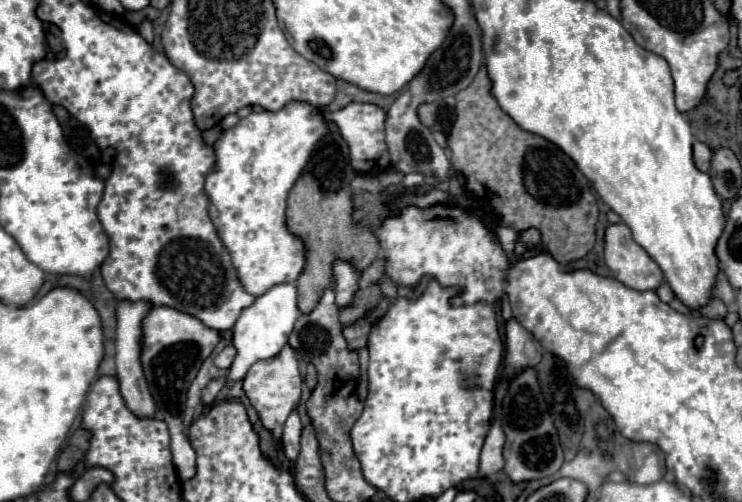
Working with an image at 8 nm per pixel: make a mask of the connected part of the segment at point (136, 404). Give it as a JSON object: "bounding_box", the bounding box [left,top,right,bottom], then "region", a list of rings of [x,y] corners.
{"bounding_box":[117,302,155,418],"region":[[[119,302],[117,306],[117,380],[121,388],[121,396],[125,400],[125,406],[139,418],[153,418],[155,416],[155,402],[149,394],[147,380],[141,370],[141,320],[145,318],[149,306],[145,302]]]}

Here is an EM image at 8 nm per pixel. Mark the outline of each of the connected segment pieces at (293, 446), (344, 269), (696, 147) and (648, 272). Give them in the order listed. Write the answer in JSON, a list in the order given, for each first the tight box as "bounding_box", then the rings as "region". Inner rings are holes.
[{"bounding_box":[283,410,301,462],"region":[[[297,410],[287,418],[285,422],[285,430],[283,430],[283,452],[285,452],[285,458],[289,462],[295,462],[297,460],[297,454],[299,454],[299,438],[301,438],[301,420],[299,420],[299,414]]]},{"bounding_box":[333,260,359,306],"region":[[[337,260],[333,264],[333,276],[335,276],[335,296],[337,296],[337,306],[347,306],[353,300],[353,294],[357,290],[357,280],[359,274],[351,268],[351,264]]]},{"bounding_box":[693,142,713,172],"region":[[[695,142],[693,144],[693,160],[695,160],[695,166],[701,170],[701,172],[707,172],[709,166],[711,166],[711,156],[713,156],[713,150],[705,144],[705,142]]]},{"bounding_box":[603,222,663,290],"region":[[[623,222],[607,226],[603,256],[613,278],[633,290],[655,290],[663,282],[659,266],[633,240],[631,230]]]}]

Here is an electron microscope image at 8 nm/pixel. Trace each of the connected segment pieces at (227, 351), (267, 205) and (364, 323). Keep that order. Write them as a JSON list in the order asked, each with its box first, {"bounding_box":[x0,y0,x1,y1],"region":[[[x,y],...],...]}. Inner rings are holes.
[{"bounding_box":[213,346,235,368],"region":[[[229,346],[229,348],[223,348],[223,350],[213,358],[213,364],[215,364],[217,368],[229,368],[231,362],[233,362],[233,358],[235,358],[235,348]]]},{"bounding_box":[205,100,331,296],"region":[[[293,100],[277,112],[267,112],[267,110],[251,112],[247,118],[239,120],[235,128],[227,130],[221,136],[221,140],[213,144],[217,152],[217,162],[215,170],[205,180],[205,192],[211,200],[209,216],[223,244],[231,252],[243,288],[253,296],[261,296],[263,292],[267,292],[271,286],[277,284],[287,284],[287,282],[293,284],[303,272],[305,264],[303,242],[293,234],[289,234],[285,226],[285,200],[287,192],[293,188],[301,170],[305,168],[315,144],[329,134],[329,126],[331,122],[321,116],[319,108],[311,106],[309,102]]]},{"bounding_box":[345,316,371,350],"region":[[[363,316],[361,320],[357,320],[355,324],[351,326],[345,326],[345,336],[347,336],[347,344],[349,348],[353,350],[361,350],[367,342],[367,336],[369,336],[369,330],[371,330],[371,322],[367,320],[367,316]]]}]

